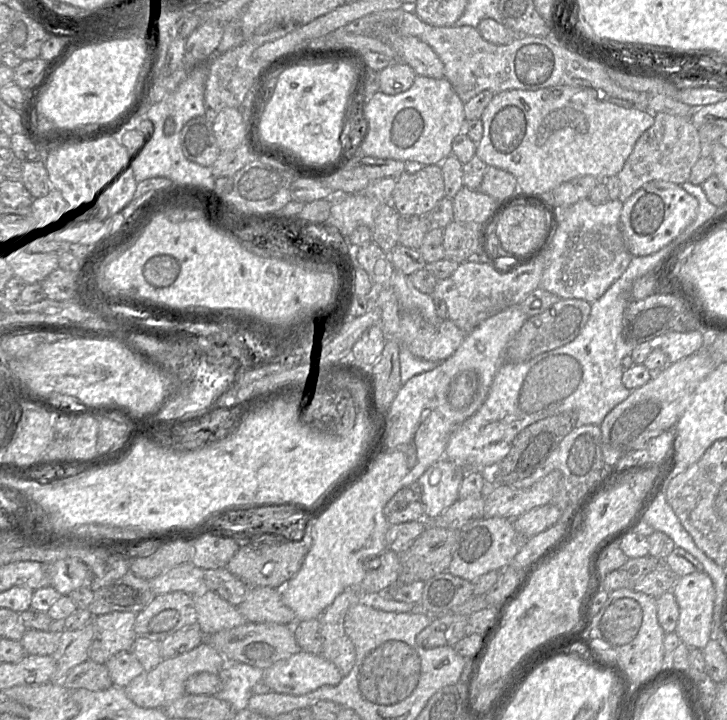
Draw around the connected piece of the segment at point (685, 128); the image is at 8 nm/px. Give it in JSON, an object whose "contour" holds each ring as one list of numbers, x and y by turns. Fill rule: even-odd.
{"contour":[[656,113,654,119,654,124,636,141,632,153,617,174,620,182,618,200,622,203,650,181,663,180,683,184,688,181,692,167,701,157,699,133,690,118]]}

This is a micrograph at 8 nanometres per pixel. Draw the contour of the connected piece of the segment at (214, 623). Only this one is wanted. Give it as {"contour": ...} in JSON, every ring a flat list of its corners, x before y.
{"contour":[[216,591,194,597,197,623,204,636,244,624,247,620,236,606,220,597]]}

